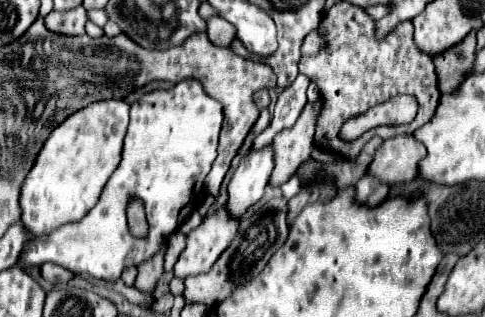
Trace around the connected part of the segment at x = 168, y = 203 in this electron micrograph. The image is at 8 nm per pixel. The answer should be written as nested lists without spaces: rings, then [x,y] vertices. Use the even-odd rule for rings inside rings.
[[[187,79],[177,83],[169,91],[151,91],[143,95],[139,101],[131,105],[131,123],[125,137],[123,147],[123,159],[111,179],[107,181],[99,203],[79,221],[65,223],[51,231],[47,237],[39,235],[33,237],[27,247],[21,251],[17,265],[29,267],[29,265],[43,265],[43,263],[55,263],[73,275],[91,275],[95,279],[103,281],[117,281],[125,267],[139,265],[147,261],[155,251],[159,251],[161,243],[195,211],[195,203],[201,199],[203,191],[203,179],[207,171],[211,169],[213,159],[217,157],[217,137],[223,123],[223,107],[221,103],[215,103],[211,99],[201,83],[195,79]],[[129,199],[141,199],[145,205],[145,215],[149,223],[149,235],[147,239],[135,239],[127,229],[127,217],[125,217],[125,201]]]

